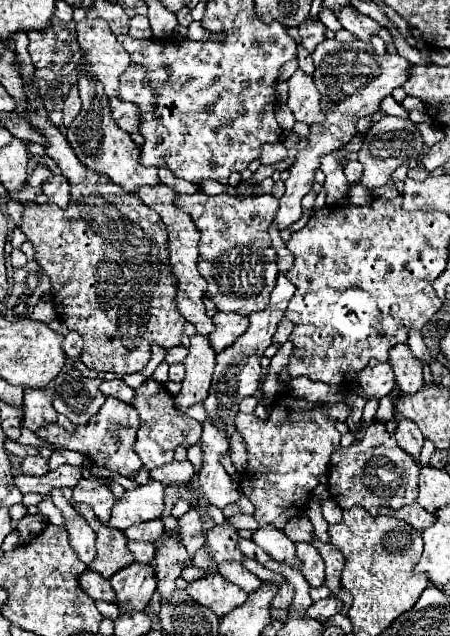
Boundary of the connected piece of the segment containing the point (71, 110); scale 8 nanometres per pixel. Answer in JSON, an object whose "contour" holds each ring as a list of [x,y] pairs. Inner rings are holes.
{"contour":[[[74,84],[74,86],[70,88],[70,94],[68,94],[66,106],[64,106],[64,126],[66,126],[66,128],[68,128],[68,126],[74,122],[74,118],[80,114],[80,108],[82,108],[82,104],[80,104],[80,96],[78,96],[78,86]]]}

